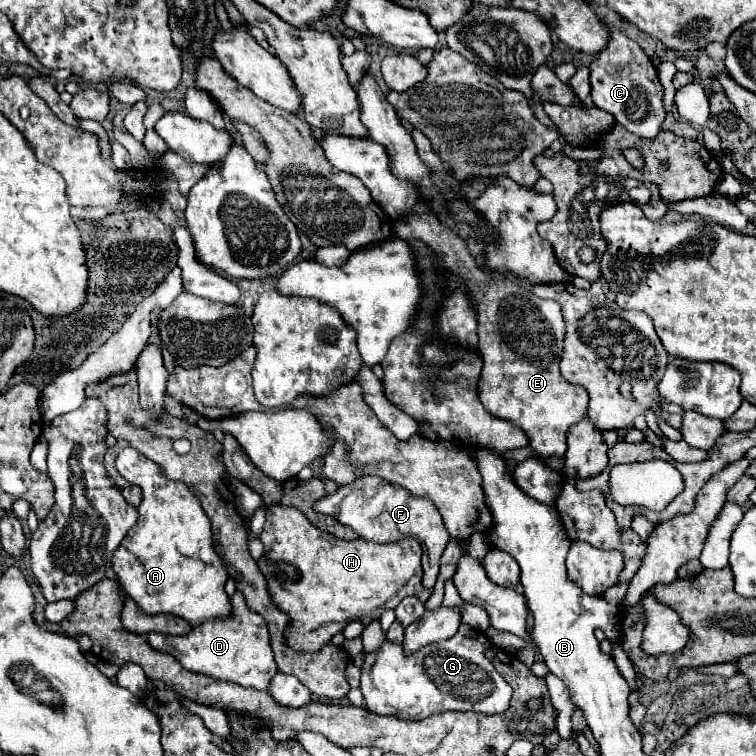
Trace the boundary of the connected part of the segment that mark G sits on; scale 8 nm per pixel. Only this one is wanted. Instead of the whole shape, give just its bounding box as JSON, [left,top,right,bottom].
[360,624,512,720]

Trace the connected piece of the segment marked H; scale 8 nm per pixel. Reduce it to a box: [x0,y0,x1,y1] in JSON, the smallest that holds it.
[260,504,430,650]

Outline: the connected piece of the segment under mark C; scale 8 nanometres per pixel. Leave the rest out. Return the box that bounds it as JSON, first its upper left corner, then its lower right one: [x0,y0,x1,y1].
[590,26,666,138]

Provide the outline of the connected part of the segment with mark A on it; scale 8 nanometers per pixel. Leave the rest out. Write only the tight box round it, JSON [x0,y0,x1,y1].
[112,450,232,624]

